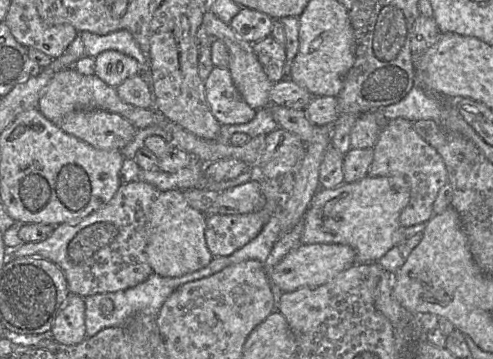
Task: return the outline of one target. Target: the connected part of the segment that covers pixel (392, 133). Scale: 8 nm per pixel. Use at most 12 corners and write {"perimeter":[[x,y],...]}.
{"perimeter":[[405,118],[381,127],[368,175],[403,176],[401,226],[427,223],[449,182]]}

